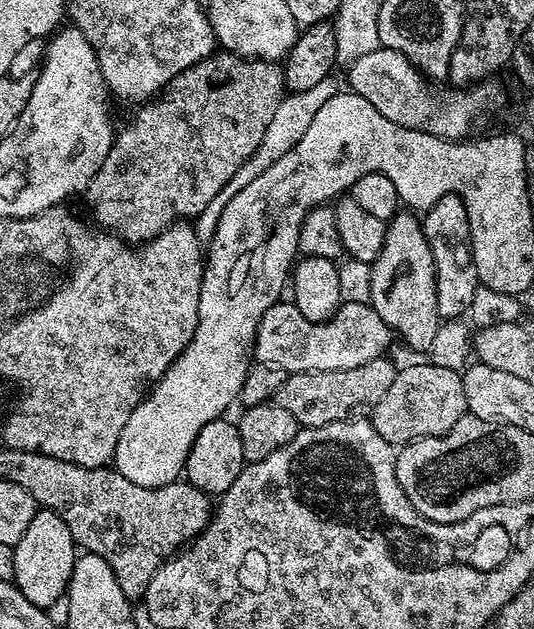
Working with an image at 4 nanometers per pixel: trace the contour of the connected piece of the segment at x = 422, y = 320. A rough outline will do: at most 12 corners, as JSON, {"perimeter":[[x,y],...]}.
{"perimeter":[[399,211],[369,268],[368,304],[408,348],[438,340],[436,267]]}

